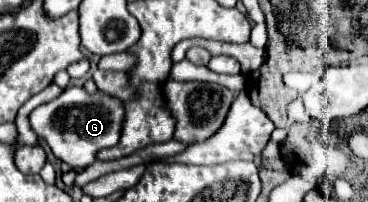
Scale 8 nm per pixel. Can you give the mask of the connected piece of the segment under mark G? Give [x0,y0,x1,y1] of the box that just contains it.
[29,86,125,170]

